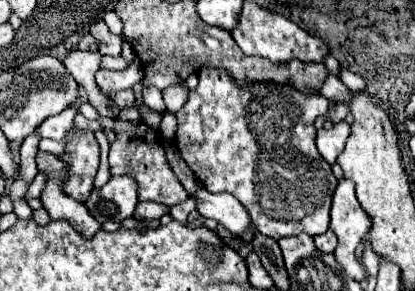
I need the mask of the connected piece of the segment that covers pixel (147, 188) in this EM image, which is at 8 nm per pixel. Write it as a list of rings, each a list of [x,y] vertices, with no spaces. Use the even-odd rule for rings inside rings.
[[[116,121],[116,141],[110,145],[110,171],[112,175],[130,175],[138,183],[138,201],[156,201],[162,205],[178,205],[186,201],[190,195],[186,189],[180,185],[176,179],[174,171],[170,169],[164,149],[160,145],[160,139],[154,129],[148,125],[132,125],[132,123],[122,123]]]

